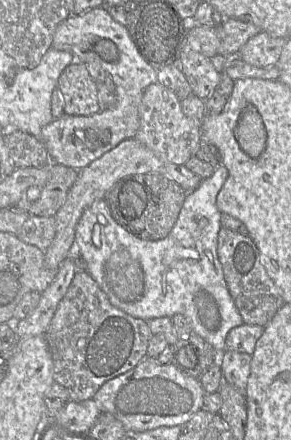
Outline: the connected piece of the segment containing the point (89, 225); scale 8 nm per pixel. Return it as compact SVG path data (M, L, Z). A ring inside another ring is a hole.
M221 164L215 167L214 173L207 179L202 180L200 185L187 193L183 206L180 210L178 219L168 234L167 237L158 241L149 241L141 239L134 234L128 232L125 228L123 228L112 216L110 212L110 208L108 206L107 201L104 198L96 200L89 208L87 208L82 214L75 233L75 249L76 255L81 259L81 264L79 264L79 268L84 268L92 278L98 283L100 288L107 294L111 304L127 314L131 315L135 318L144 319L146 321L150 321L155 318L160 317L170 317L172 318L176 314L184 315L191 323L193 328L193 333L202 337L205 341L207 341L216 351L216 364L221 367L221 358L223 353L225 352L225 340L227 334L235 327L238 327L244 324L243 319L230 295L230 292L227 287L227 283L225 281L223 275L222 265L218 258L217 253L217 245L218 245L218 233L221 226L221 212L219 211L216 205L217 194L221 190L224 182L226 181L228 176L227 168Z

